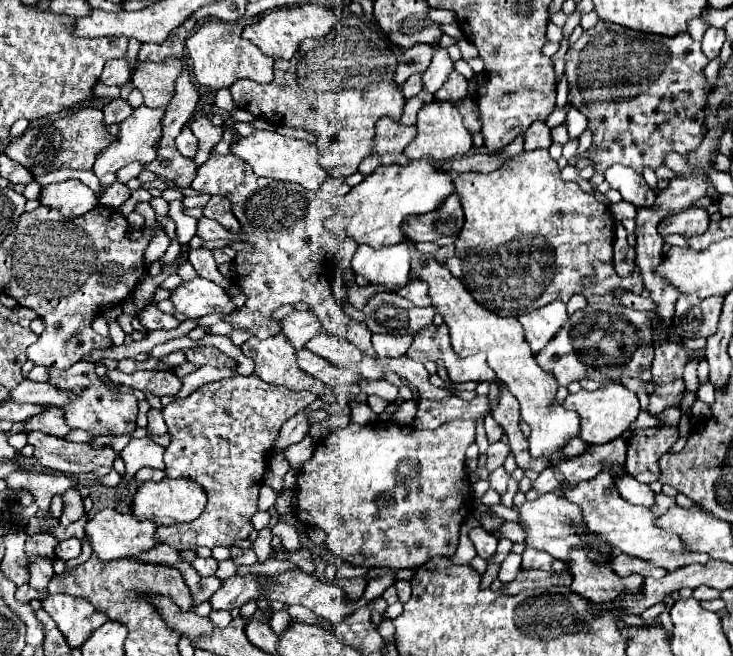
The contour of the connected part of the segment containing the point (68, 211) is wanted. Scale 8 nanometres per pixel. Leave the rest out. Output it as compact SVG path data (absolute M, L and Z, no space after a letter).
M66 180L66 182L44 186L40 190L38 202L42 206L58 208L60 214L66 218L82 216L90 212L94 206L98 206L94 192L80 180Z

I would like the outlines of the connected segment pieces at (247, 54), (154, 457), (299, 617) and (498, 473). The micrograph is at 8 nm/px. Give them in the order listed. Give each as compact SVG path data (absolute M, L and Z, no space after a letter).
M208 20L186 40L188 58L192 60L192 72L200 86L220 90L224 86L232 86L238 78L250 78L260 84L272 80L274 60L270 60L270 56L266 56L256 44L250 44L250 40L242 40L240 34L242 26L236 22Z
M150 436L146 438L132 438L130 444L122 450L122 460L126 464L126 475L118 486L127 486L130 478L144 466L152 466L152 468L160 468L164 470L164 448L160 444L156 444Z
M298 604L290 606L290 608L288 608L288 614L290 614L292 622L312 622L312 624L322 624L322 622L324 622L324 618L316 616L310 608L298 606Z
M498 468L490 474L488 480L490 480L490 488L494 488L498 494L504 494L508 488L508 482L510 482L510 474L504 468Z

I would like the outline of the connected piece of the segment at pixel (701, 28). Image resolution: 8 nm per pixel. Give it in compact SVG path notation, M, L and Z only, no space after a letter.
M698 18L698 20L690 20L690 28L688 28L688 32L690 32L690 36L692 36L694 40L702 40L706 28L708 28L708 24L706 24L702 18Z

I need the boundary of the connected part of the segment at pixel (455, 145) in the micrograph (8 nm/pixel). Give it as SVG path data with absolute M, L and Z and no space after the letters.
M432 102L432 104L424 106L418 112L416 126L418 126L418 134L404 150L408 160L422 158L422 156L432 156L434 160L448 160L458 154L466 154L472 148L472 136L464 126L462 114L458 112L458 108L452 102Z

